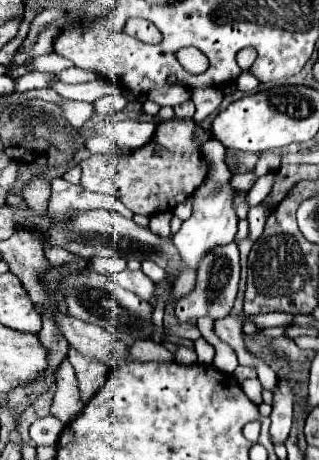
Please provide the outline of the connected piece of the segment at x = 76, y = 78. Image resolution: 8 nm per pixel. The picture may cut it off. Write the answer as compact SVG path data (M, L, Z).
M68 68L68 70L62 70L58 74L58 80L64 82L64 84L80 84L80 82L88 82L88 80L96 80L98 76L90 70L82 70L82 68Z

